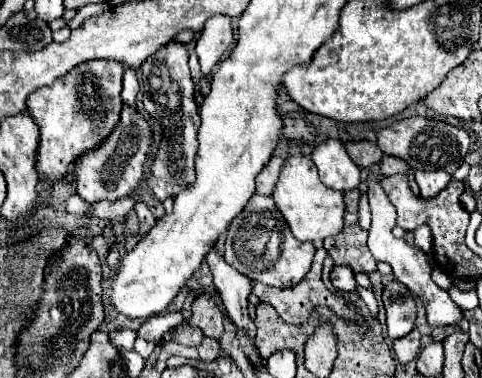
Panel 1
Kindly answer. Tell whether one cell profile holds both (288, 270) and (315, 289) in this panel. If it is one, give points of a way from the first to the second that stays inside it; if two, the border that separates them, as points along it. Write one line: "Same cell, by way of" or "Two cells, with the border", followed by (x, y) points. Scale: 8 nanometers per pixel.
Two cells, with the border (252, 280), (262, 282), (267, 286), (291, 289), (299, 284), (309, 273), (316, 250)

